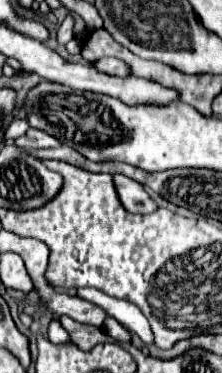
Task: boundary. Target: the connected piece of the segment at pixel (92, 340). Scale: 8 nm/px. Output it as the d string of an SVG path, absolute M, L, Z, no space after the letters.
M62 315L60 322L68 332L70 340L83 351L91 350L97 343L115 343L115 339L107 337L101 327L79 323L67 315Z

